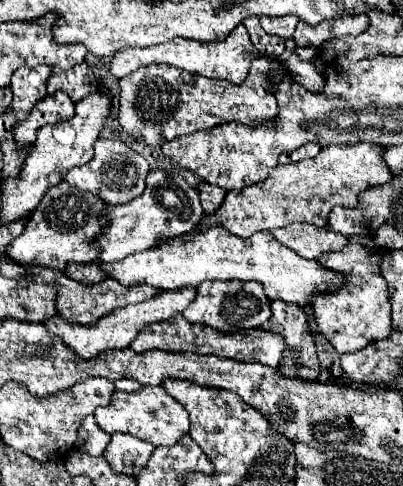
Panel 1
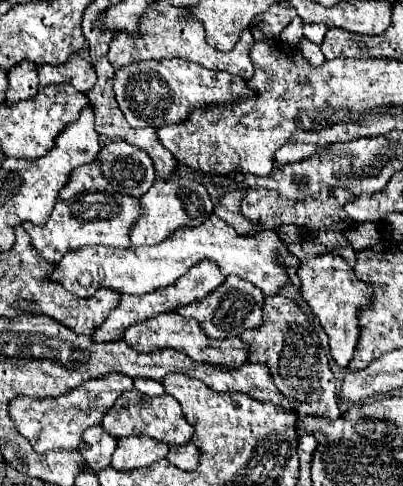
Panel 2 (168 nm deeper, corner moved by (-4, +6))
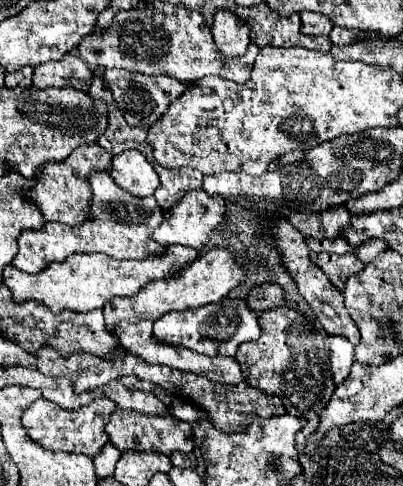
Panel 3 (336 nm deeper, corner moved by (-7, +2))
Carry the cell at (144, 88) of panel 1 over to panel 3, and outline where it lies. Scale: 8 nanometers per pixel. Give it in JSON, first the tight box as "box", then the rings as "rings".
{"box":[103,69,193,127],"rings":[[[105,69],[103,75],[105,87],[111,89],[113,99],[117,101],[125,121],[129,125],[137,125],[137,127],[151,127],[153,123],[157,123],[163,113],[167,111],[167,107],[177,101],[177,97],[181,97],[181,93],[185,93],[193,83],[181,83],[179,79],[171,79],[167,75],[143,75],[143,73],[131,73],[131,71],[123,71],[123,69]]]}

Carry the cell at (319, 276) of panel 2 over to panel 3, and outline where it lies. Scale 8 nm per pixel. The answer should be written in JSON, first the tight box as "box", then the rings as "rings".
{"box":[329,335,355,385],"rings":[[[329,335],[329,357],[331,357],[331,375],[335,385],[347,379],[349,369],[355,361],[355,347],[343,335]]]}

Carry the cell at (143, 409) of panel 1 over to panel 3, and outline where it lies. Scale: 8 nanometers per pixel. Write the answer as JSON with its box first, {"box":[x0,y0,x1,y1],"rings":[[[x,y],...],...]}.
{"box":[105,409,193,455],"rings":[[[115,409],[109,423],[105,425],[105,431],[109,435],[109,441],[119,451],[127,451],[127,449],[161,451],[165,455],[171,455],[173,451],[181,451],[181,453],[193,451],[193,427],[191,427],[191,423],[181,421],[181,419],[173,417],[171,413],[149,417],[145,413],[137,413],[131,409]]]}

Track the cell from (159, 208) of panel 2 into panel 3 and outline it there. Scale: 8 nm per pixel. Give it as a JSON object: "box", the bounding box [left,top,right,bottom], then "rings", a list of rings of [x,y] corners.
{"box":[151,189,225,249],"rings":[[[203,189],[187,191],[171,209],[163,213],[163,223],[151,233],[151,239],[159,245],[191,245],[195,249],[203,249],[211,237],[211,233],[217,229],[217,225],[225,219],[225,199],[211,197]]]}

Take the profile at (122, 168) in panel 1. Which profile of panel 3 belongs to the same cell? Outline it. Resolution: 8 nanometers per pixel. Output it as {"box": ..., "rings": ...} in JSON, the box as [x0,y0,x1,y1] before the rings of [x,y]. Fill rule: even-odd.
{"box":[111,149,159,197],"rings":[[[127,149],[113,157],[111,177],[125,191],[135,197],[149,197],[159,187],[159,177],[153,165],[145,159],[143,153],[135,149]],[[115,169],[115,171],[113,171]]]}

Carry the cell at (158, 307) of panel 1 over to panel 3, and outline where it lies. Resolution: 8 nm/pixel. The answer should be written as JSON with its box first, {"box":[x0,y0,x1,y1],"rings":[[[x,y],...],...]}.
{"box":[105,249,245,331],"rings":[[[209,249],[205,251],[193,265],[187,265],[179,277],[171,277],[171,281],[151,281],[145,285],[135,297],[115,297],[105,305],[105,323],[107,331],[113,331],[117,323],[129,321],[139,323],[143,319],[159,319],[167,311],[181,311],[181,309],[197,309],[215,301],[221,301],[229,295],[245,279],[245,273],[239,269],[235,257],[227,249]]]}

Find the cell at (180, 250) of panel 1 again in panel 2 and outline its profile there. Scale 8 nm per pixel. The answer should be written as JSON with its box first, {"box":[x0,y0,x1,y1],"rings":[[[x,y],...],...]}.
{"box":[50,215,300,297],"rings":[[[212,215],[198,227],[178,229],[174,235],[164,239],[158,245],[140,245],[140,249],[122,249],[122,247],[84,247],[72,253],[66,253],[60,263],[54,265],[50,273],[52,281],[64,285],[76,297],[92,297],[98,289],[114,289],[118,293],[142,295],[164,285],[172,285],[178,277],[182,277],[192,265],[202,261],[204,257],[216,261],[224,275],[238,275],[252,285],[256,285],[264,295],[276,295],[276,291],[288,283],[286,267],[276,263],[276,257],[282,257],[288,265],[298,267],[300,261],[286,249],[276,231],[260,231],[254,237],[238,235],[230,225]]]}

